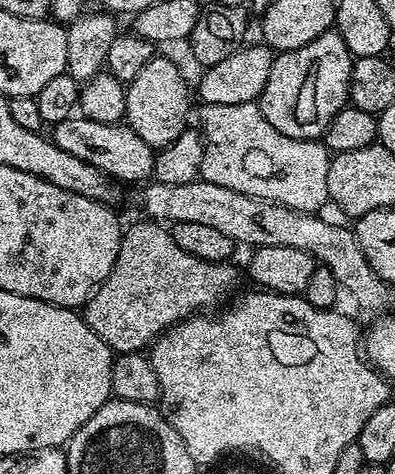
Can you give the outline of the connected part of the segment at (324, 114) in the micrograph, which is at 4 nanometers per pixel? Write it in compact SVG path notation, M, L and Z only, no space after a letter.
M335 30L313 38L309 46L278 53L269 72L269 82L265 82L265 90L257 101L261 114L265 114L273 130L281 130L281 134L289 138L319 140L326 137L333 118L348 107L352 63L351 51Z

